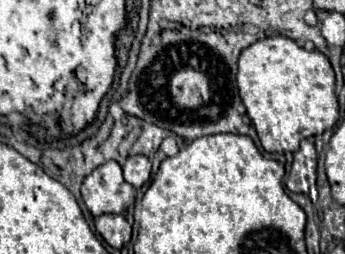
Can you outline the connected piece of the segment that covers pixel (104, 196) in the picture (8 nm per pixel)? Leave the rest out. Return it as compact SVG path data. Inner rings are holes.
M116 160L104 162L86 176L82 198L94 216L122 214L136 200L136 190L122 178L122 168Z

